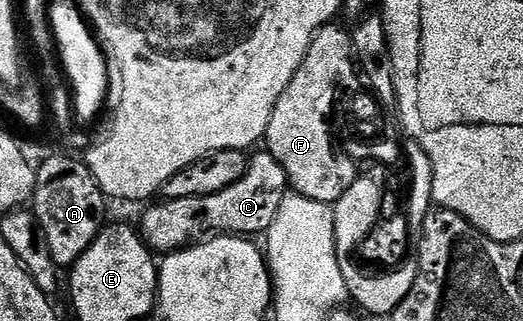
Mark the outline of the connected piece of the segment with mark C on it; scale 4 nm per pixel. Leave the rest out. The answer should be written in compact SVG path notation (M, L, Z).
M267 152L260 153L249 158L249 171L223 192L202 198L161 200L158 206L151 207L142 216L139 225L139 233L145 239L145 245L164 256L192 246L206 236L261 236L268 232L290 184L279 160Z

